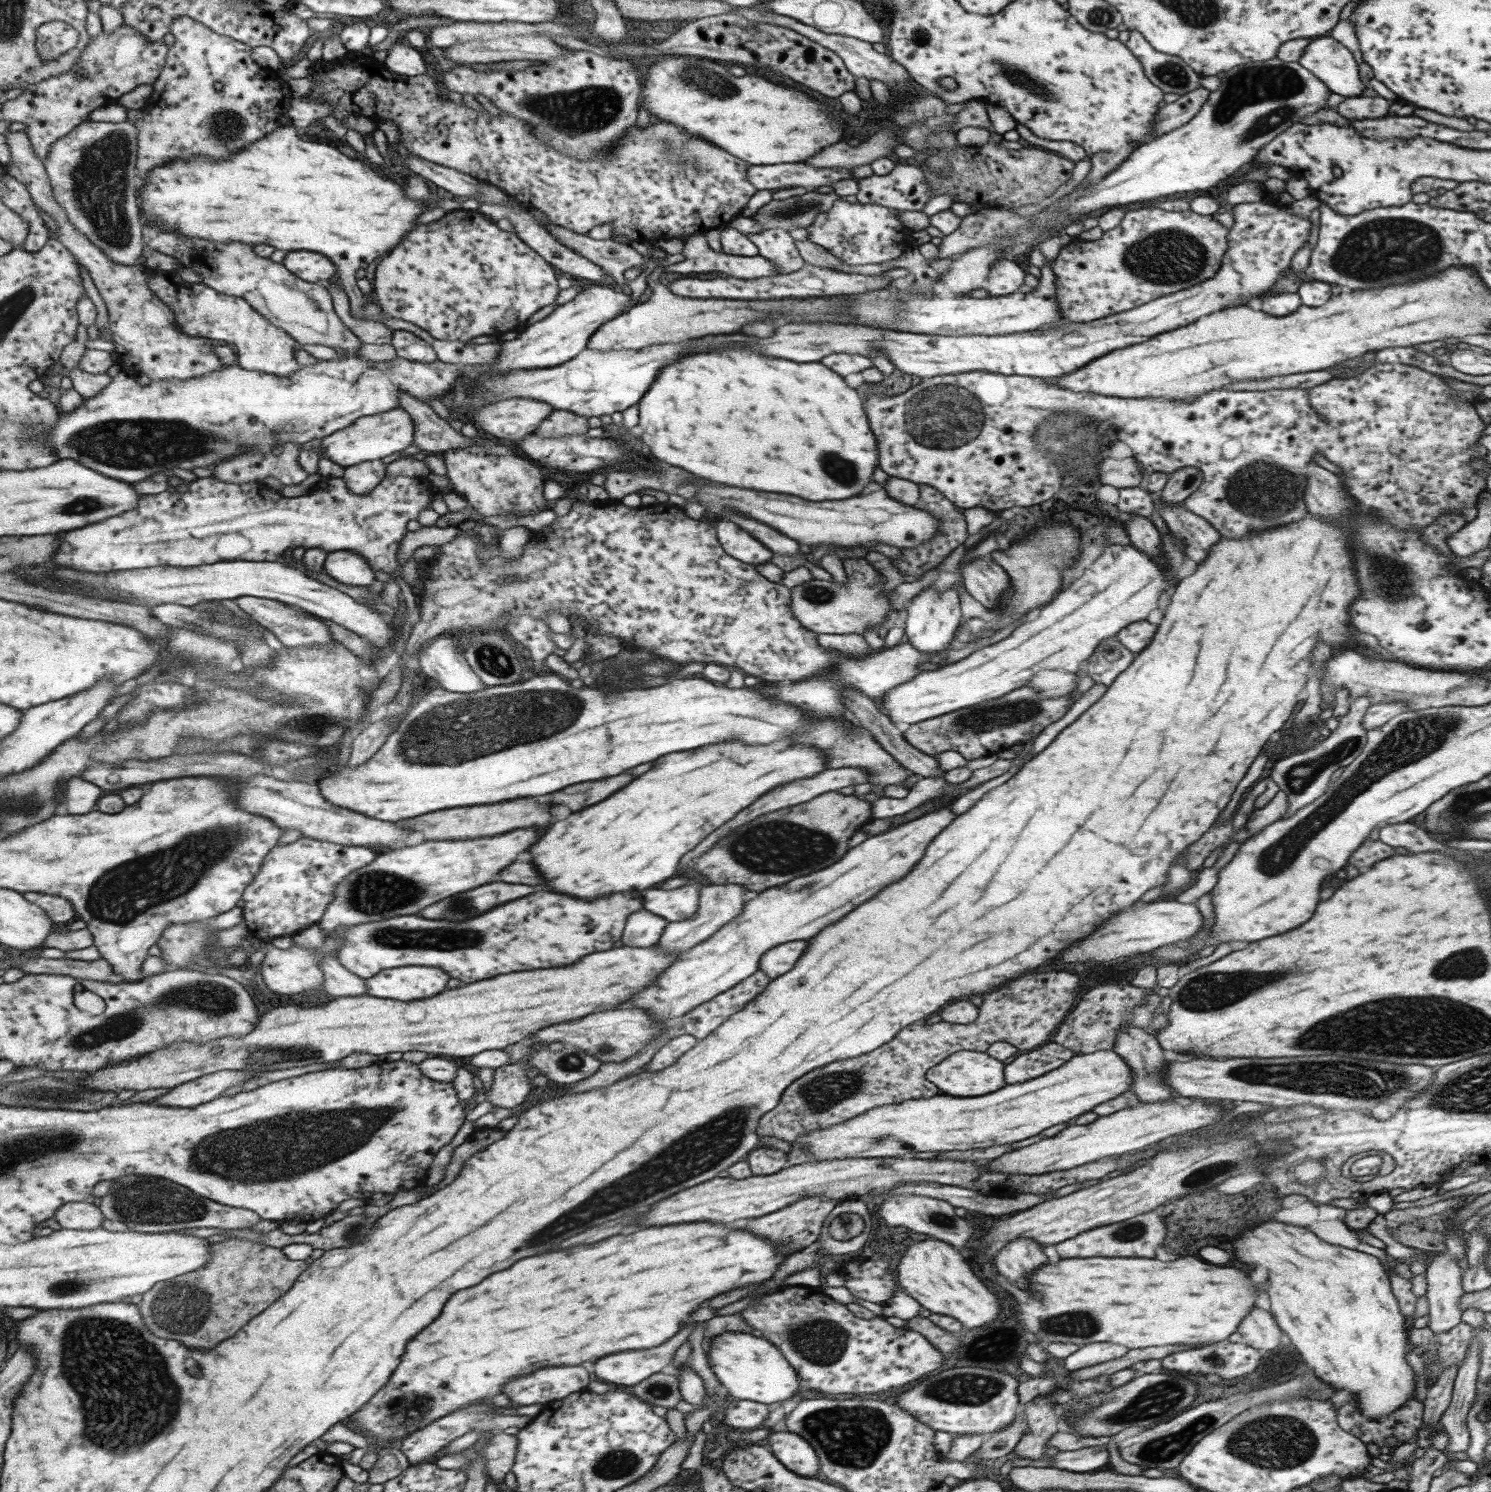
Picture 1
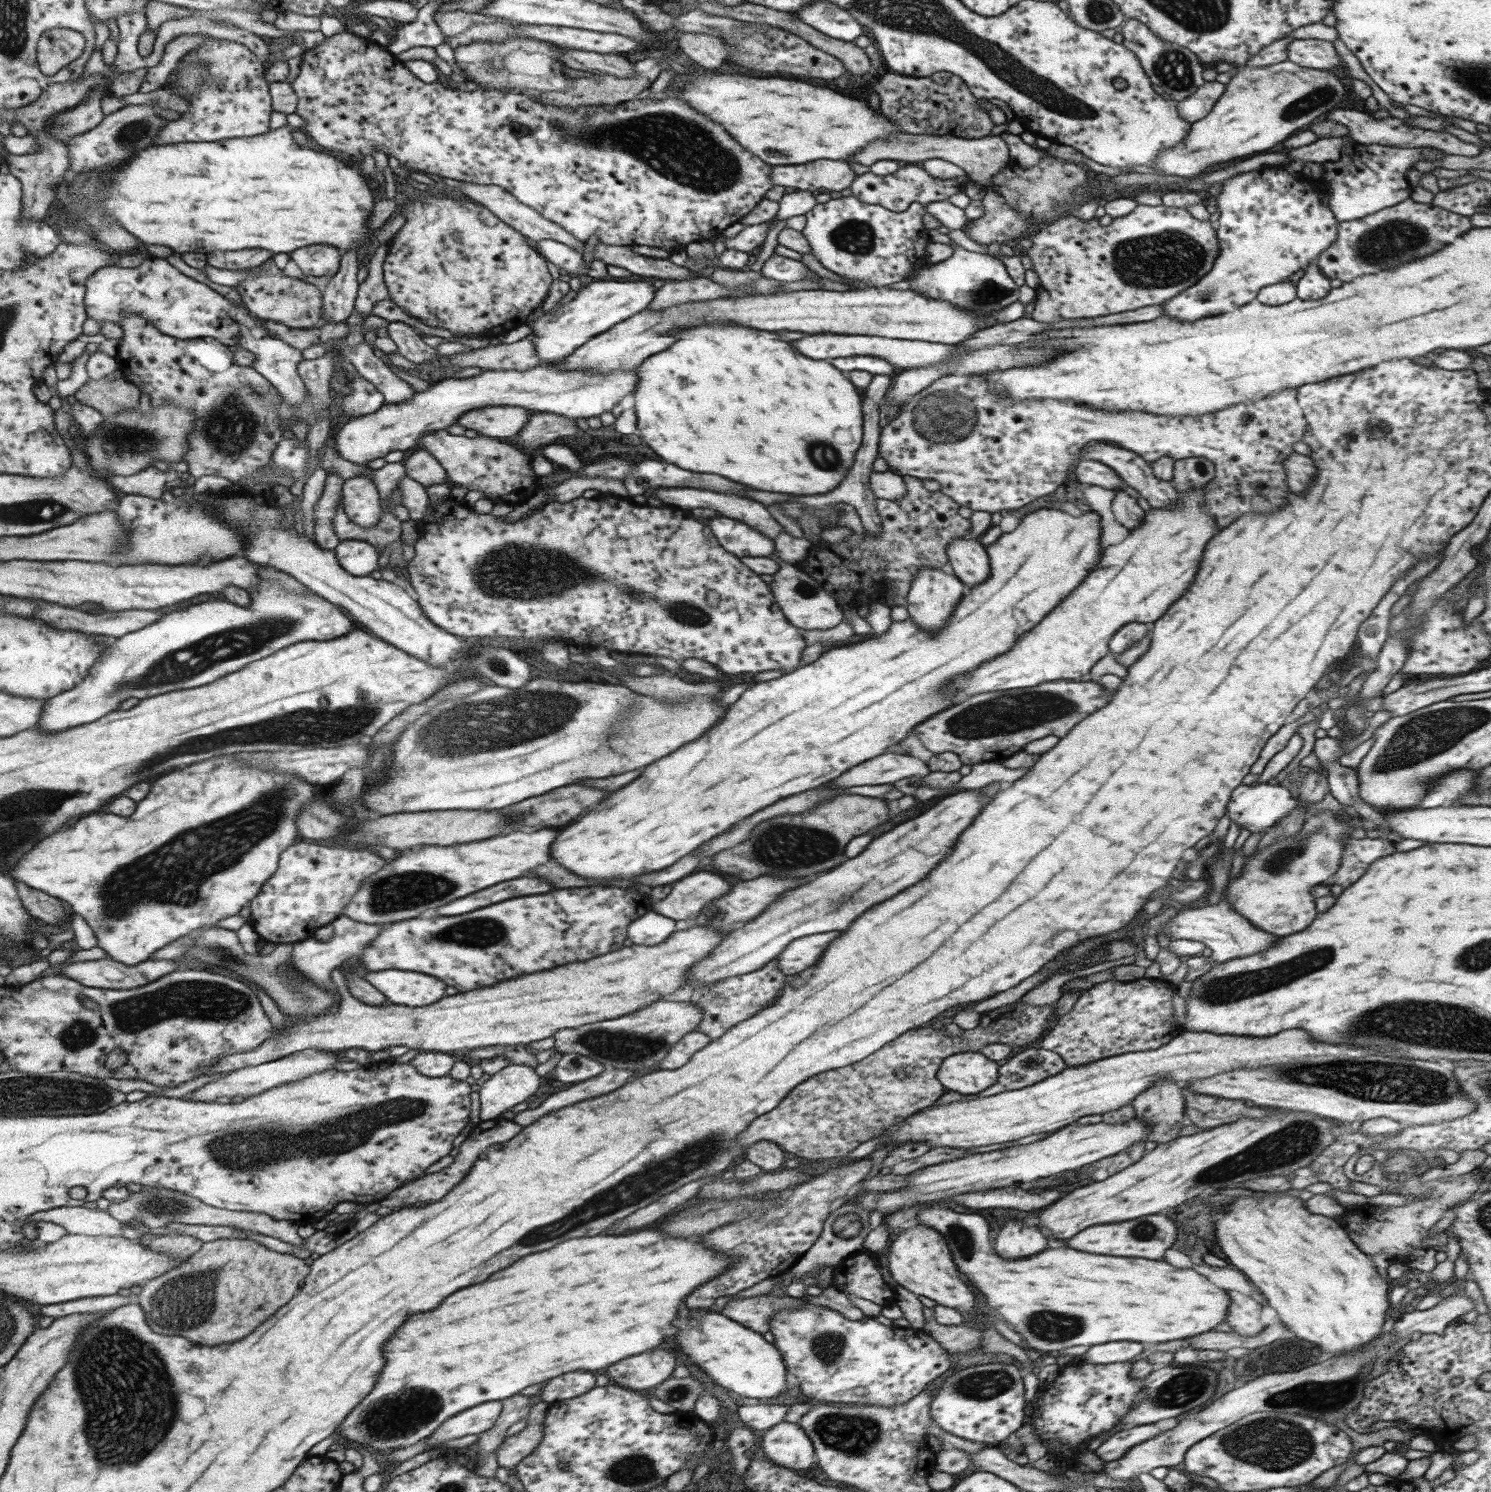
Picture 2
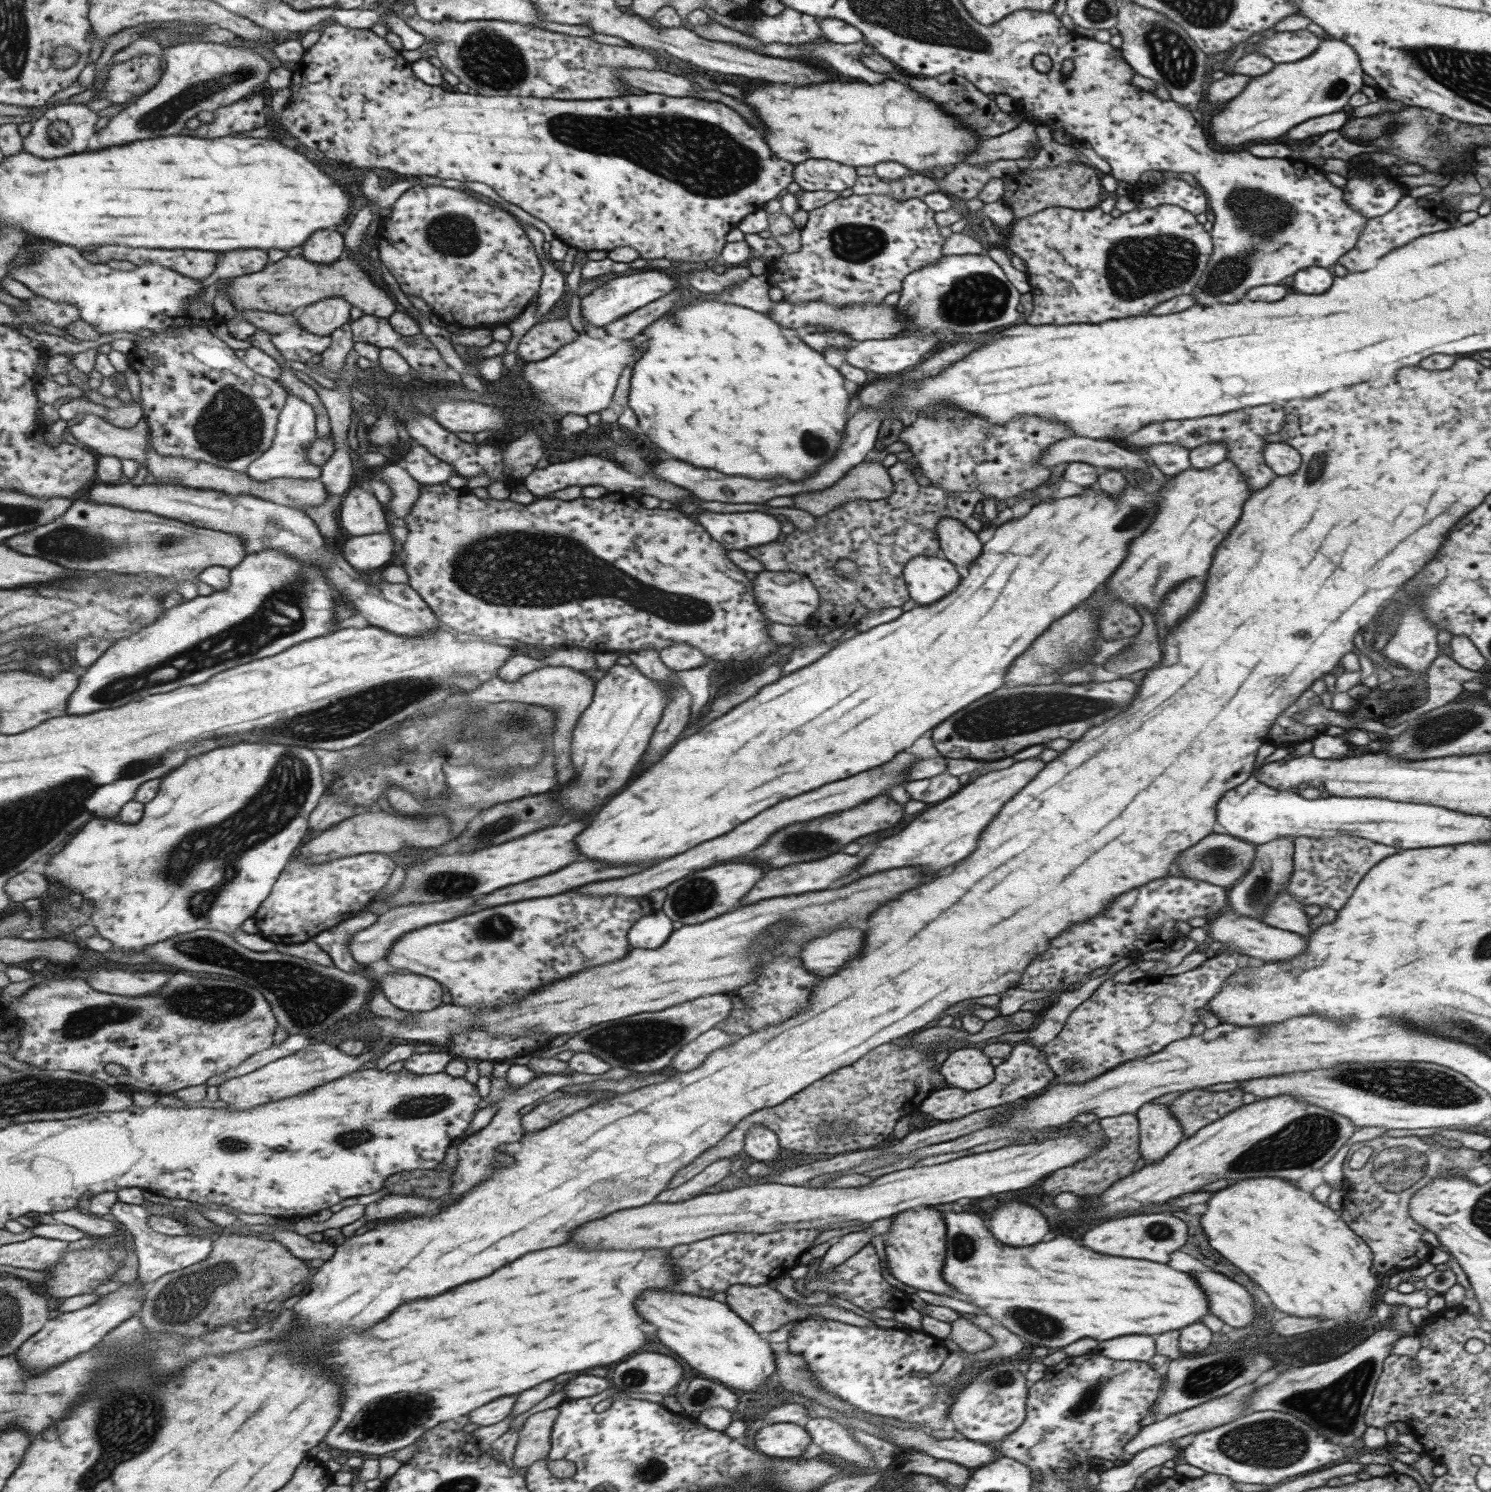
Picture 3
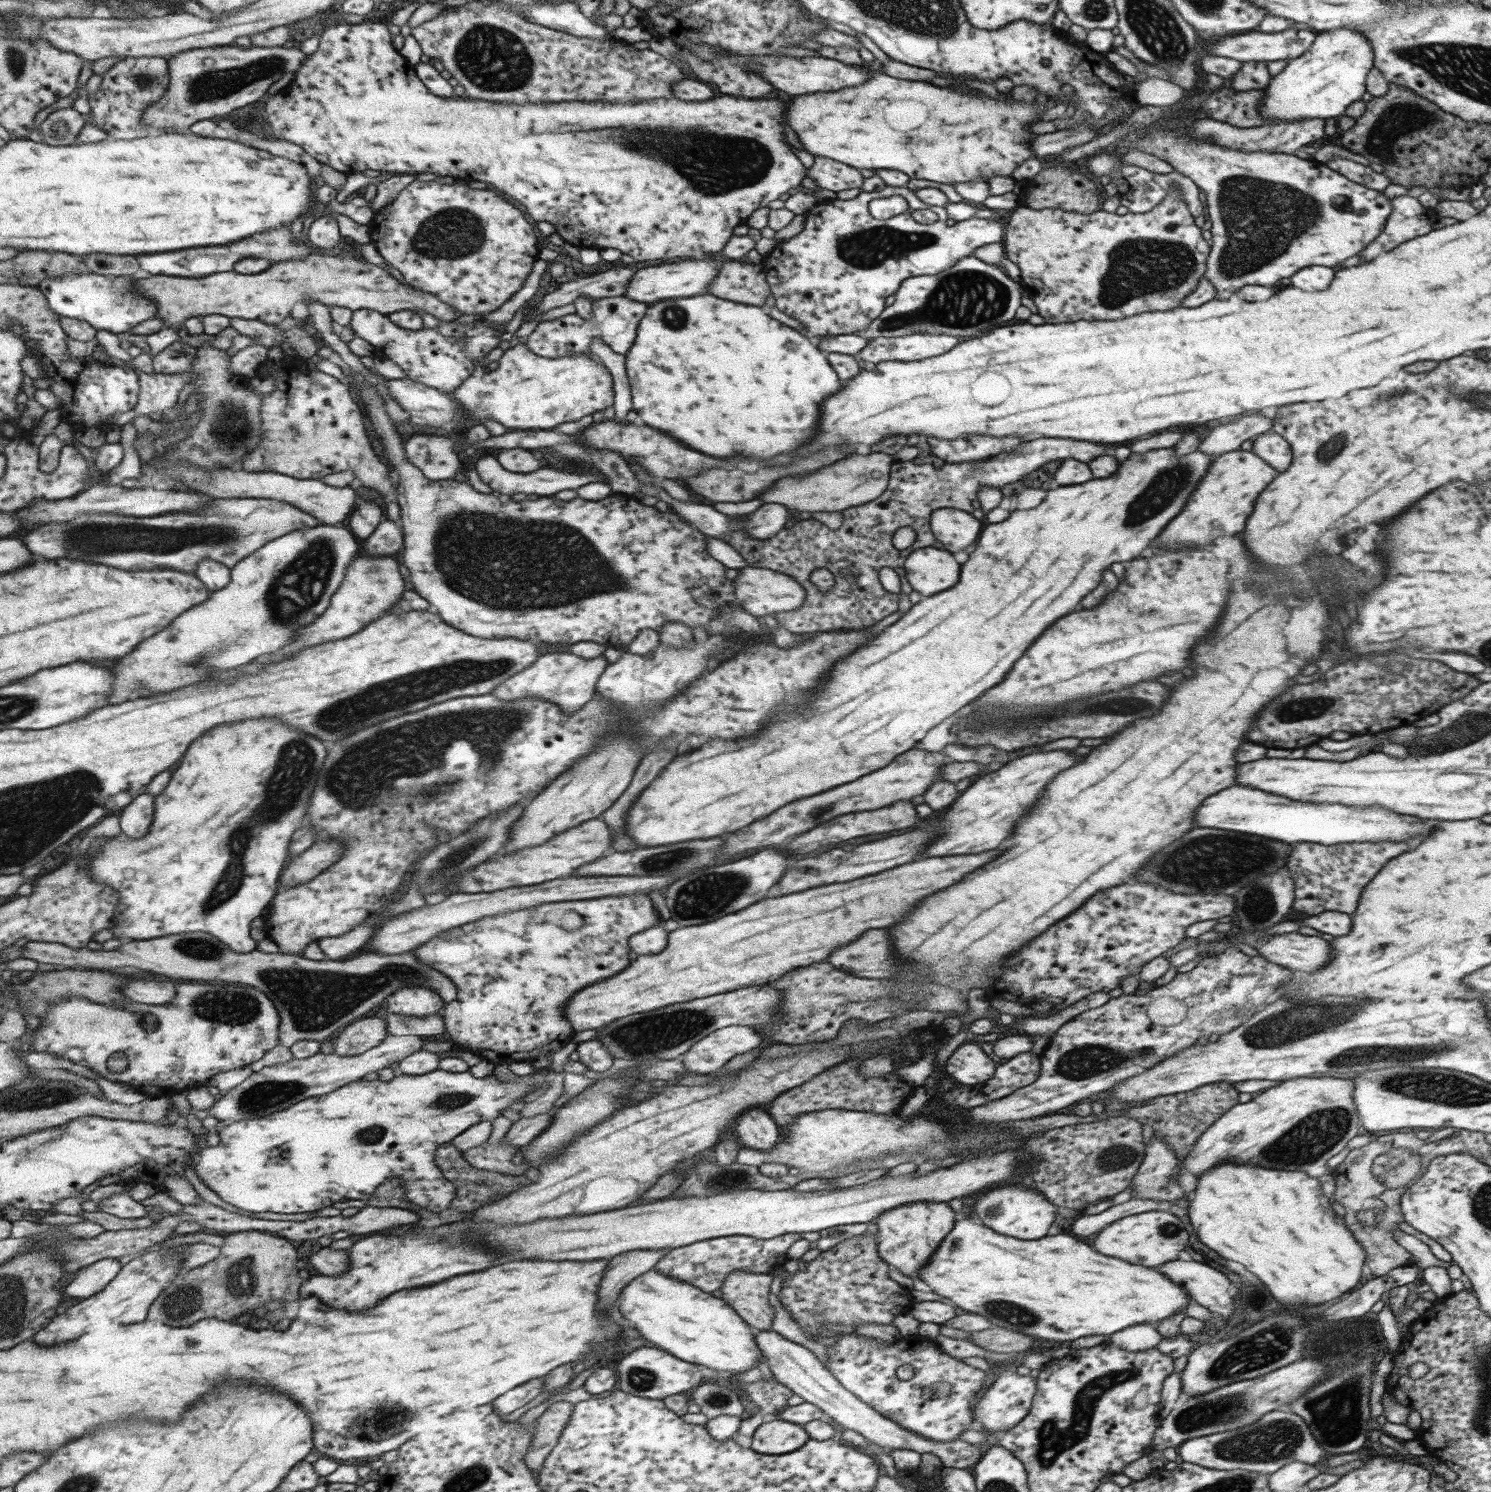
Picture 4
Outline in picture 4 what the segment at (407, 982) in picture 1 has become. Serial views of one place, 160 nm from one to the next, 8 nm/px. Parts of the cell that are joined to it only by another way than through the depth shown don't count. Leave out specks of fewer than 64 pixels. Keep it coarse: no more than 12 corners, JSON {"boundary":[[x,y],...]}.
{"boundary":[[400,988],[385,1002],[388,1012],[423,1018],[443,1006],[435,990]]}

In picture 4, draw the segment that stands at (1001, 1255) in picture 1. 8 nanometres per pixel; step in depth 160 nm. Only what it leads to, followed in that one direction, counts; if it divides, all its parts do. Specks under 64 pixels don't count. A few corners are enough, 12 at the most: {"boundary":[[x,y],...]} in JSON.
{"boundary":[[991,1187],[973,1212],[993,1232],[1045,1236],[1055,1206],[1031,1189]]}

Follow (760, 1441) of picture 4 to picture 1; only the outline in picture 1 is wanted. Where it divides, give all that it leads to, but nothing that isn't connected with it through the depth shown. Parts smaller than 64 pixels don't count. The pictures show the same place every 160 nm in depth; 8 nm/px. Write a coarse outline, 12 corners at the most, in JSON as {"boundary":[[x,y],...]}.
{"boundary":[[789,1431],[767,1434],[771,1454],[787,1470],[813,1476],[813,1447]]}

